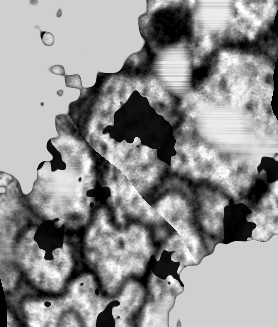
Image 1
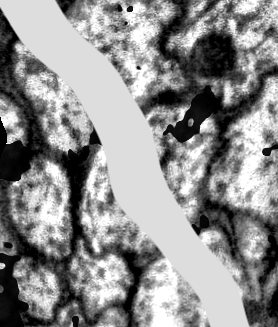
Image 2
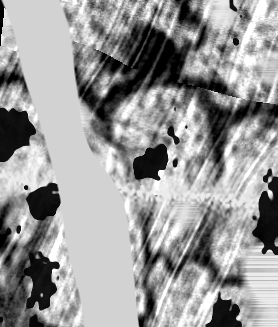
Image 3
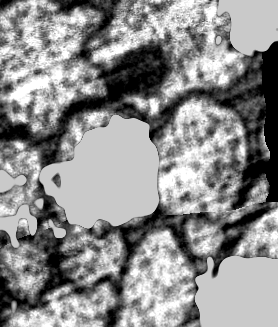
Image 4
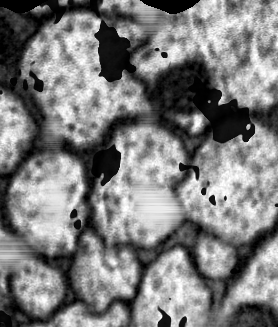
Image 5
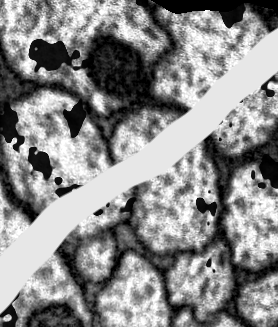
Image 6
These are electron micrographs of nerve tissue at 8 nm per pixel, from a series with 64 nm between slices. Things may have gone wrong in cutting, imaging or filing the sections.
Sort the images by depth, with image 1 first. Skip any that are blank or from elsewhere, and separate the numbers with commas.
1, 2, 3, 4, 5, 6

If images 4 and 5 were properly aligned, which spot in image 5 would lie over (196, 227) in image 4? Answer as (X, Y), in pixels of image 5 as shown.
(210, 248)

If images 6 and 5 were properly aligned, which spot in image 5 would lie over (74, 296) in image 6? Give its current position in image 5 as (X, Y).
(233, 294)

